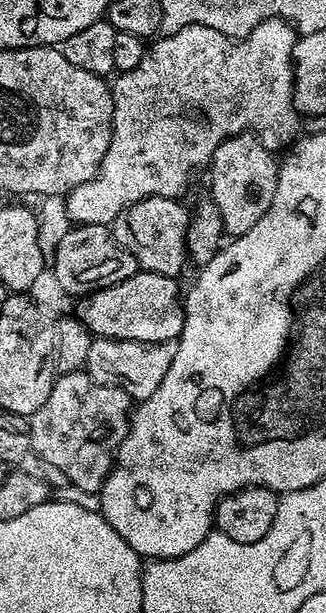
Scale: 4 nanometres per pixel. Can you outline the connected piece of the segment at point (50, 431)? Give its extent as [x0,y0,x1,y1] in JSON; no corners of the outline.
[29,369,131,496]

